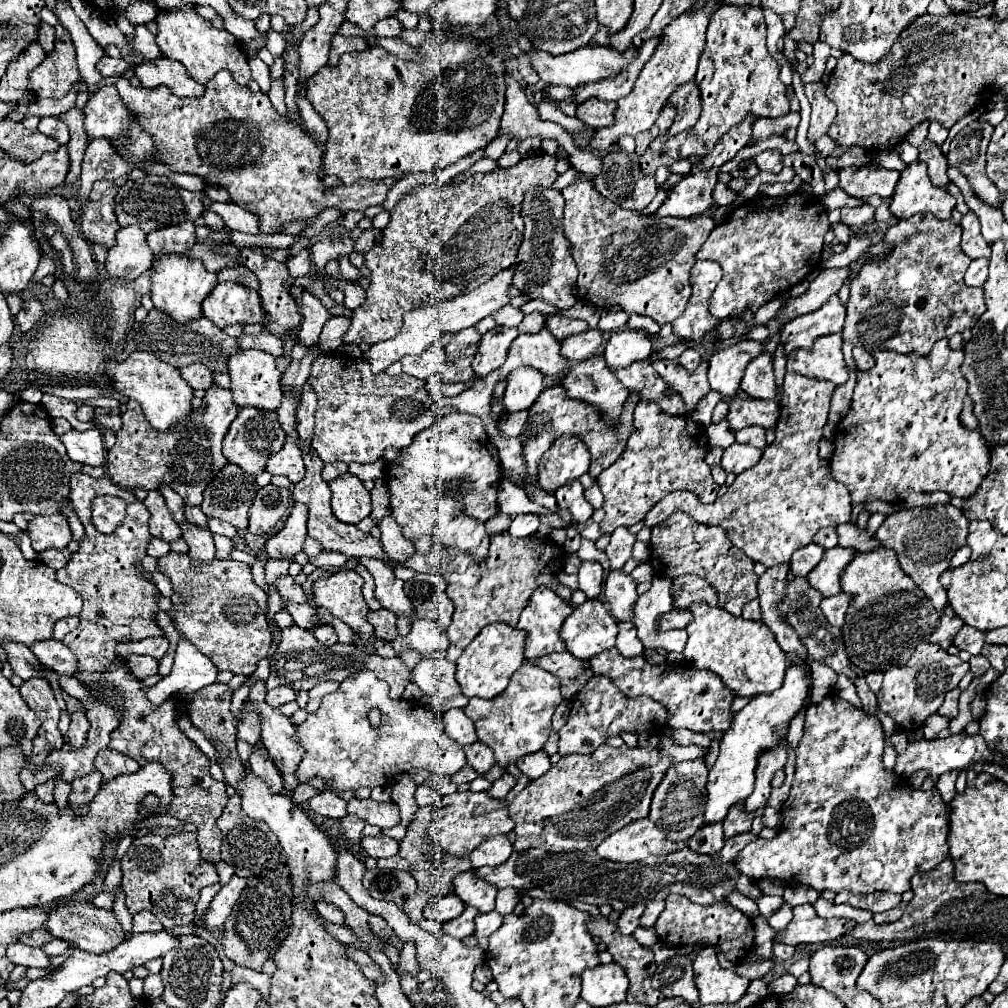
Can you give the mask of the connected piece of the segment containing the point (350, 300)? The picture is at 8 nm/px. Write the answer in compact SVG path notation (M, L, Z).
M328 279L326 281L326 287L338 287L345 293L345 307L354 310L362 304L362 301L366 299L366 293L362 287L358 285L352 285L352 281L336 281L336 279Z

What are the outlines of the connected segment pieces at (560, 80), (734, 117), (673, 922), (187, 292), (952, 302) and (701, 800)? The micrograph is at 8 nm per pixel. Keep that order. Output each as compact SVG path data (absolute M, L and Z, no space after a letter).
M580 47L572 53L566 53L566 55L560 55L560 57L552 57L544 51L536 51L536 53L530 53L528 55L534 69L538 71L540 79L546 81L546 83L552 83L552 85L566 85L566 87L576 87L576 85L584 85L584 83L594 83L594 81L600 81L600 79L606 79L606 77L614 77L616 73L620 73L626 65L630 65L634 59L636 59L636 47L624 51L624 53L618 53L614 49L606 49L606 47Z
M722 5L708 23L706 45L700 57L696 83L702 95L702 115L698 123L674 137L658 137L650 143L638 163L646 175L652 175L660 165L672 165L678 159L704 157L716 141L748 113L758 117L782 117L790 113L790 103L780 81L780 65L766 47L766 21L760 7L754 5Z
M670 895L666 899L666 909L656 921L656 933L660 941L672 947L686 945L718 945L724 947L724 955L728 961L738 963L752 953L754 947L754 925L752 919L742 915L732 905L696 905L682 895Z
M174 253L174 255L158 255L152 263L152 291L150 297L154 301L154 307L168 313L176 321L188 321L198 319L202 315L202 301L204 297L216 287L216 273L210 273L204 269L202 261L190 259L186 255Z
M916 213L914 217L898 221L896 225L892 225L888 229L886 237L884 237L884 241L888 241L890 245L894 245L894 251L890 253L890 257L884 259L884 261L866 261L860 267L860 271L850 281L850 301L848 301L848 307L846 307L848 315L846 315L846 323L844 323L842 335L848 341L852 341L854 345L862 345L868 353L874 353L876 349L890 349L890 351L896 351L896 353L920 353L920 355L926 355L938 339L944 339L944 337L950 339L956 333L972 329L976 325L976 321L982 317L982 313L984 313L984 289L980 289L980 287L968 287L964 283L964 273L966 273L966 269L968 269L968 265L970 265L972 259L968 259L966 253L960 249L960 233L962 233L962 229L960 229L958 223L954 223L952 219L940 221L940 219L932 217L932 213Z
M694 759L676 763L672 769L668 769L666 777L658 785L648 817L658 827L662 827L670 839L688 841L688 837L692 837L702 825L704 805L706 805L706 777L708 777L708 767L704 759Z

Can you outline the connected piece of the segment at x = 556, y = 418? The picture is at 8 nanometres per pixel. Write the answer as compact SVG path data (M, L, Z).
M554 385L554 387L544 389L540 393L540 397L534 401L534 405L528 409L528 423L524 425L524 433L522 433L528 473L532 477L536 477L538 475L538 461L544 455L544 451L552 445L552 441L556 437L560 437L562 433L572 433L572 435L578 435L588 445L590 455L592 455L590 477L596 479L624 451L626 441L632 433L632 417L634 417L634 407L638 405L638 401L640 401L640 397L636 397L636 393L630 393L628 401L624 403L624 413L620 417L620 425L614 431L612 425L608 425L608 421L604 421L604 417L600 417L600 413L596 413L596 409L592 409L592 405L584 405L584 401L568 399L562 385Z

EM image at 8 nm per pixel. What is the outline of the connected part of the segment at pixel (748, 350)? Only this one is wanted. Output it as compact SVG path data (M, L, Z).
M738 341L734 345L722 345L716 349L708 361L708 383L714 391L732 397L738 391L744 367L748 361L764 353L766 347L758 341Z

